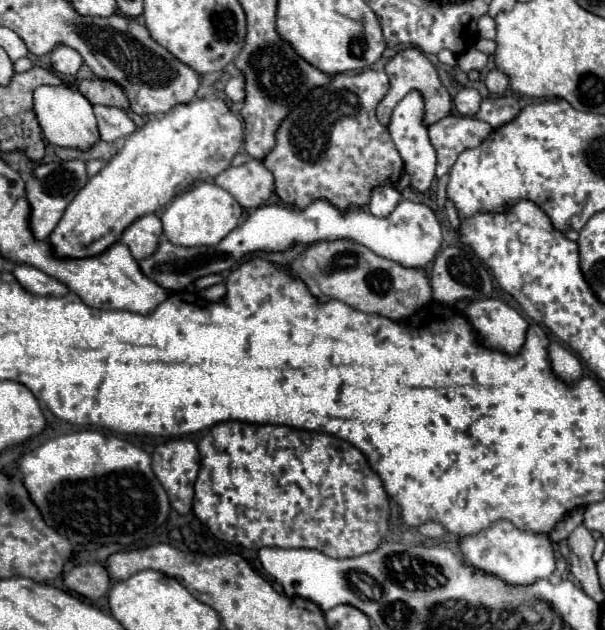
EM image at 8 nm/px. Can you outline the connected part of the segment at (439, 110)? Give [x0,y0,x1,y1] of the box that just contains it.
[377,48,451,126]

